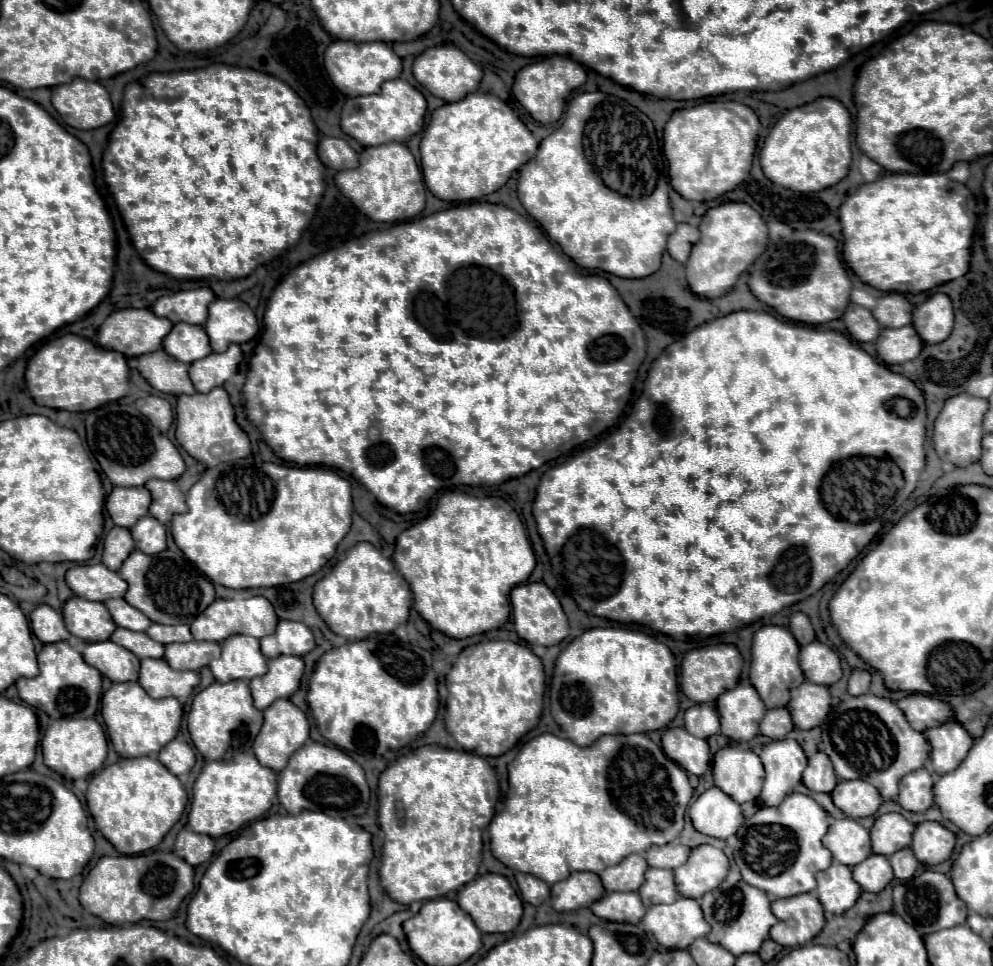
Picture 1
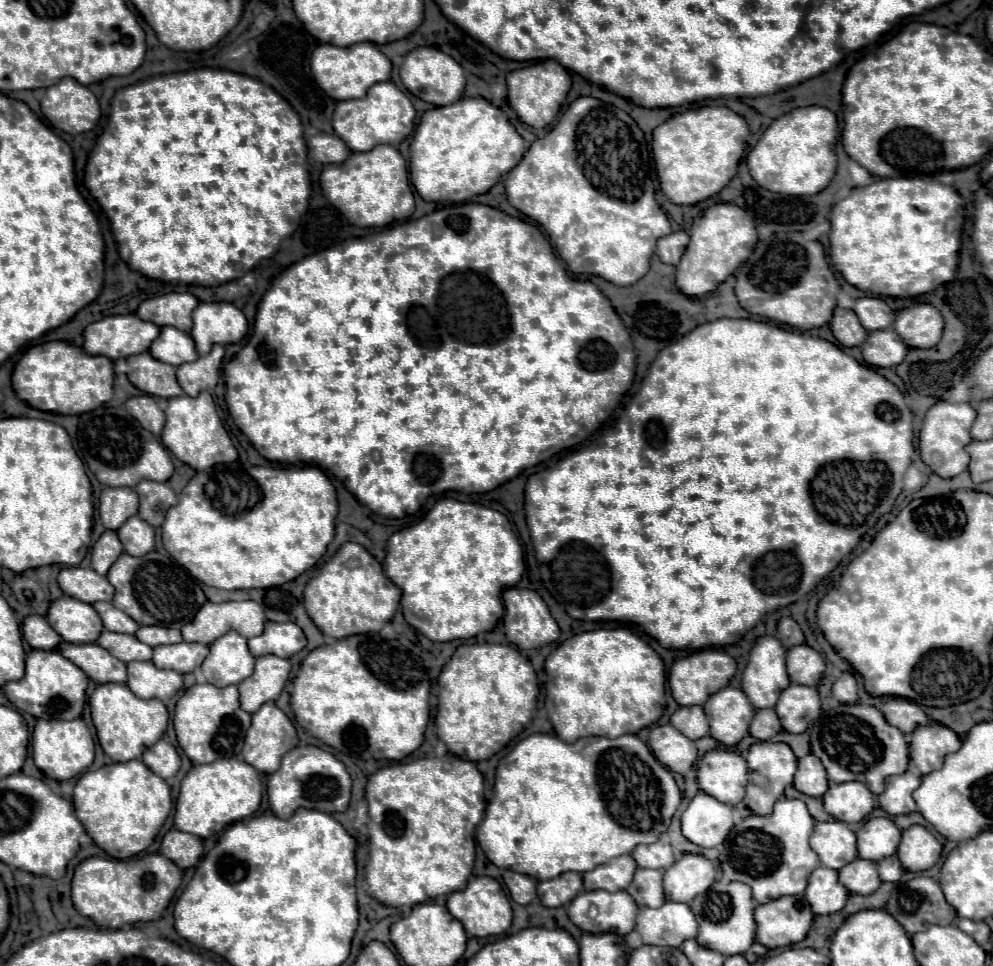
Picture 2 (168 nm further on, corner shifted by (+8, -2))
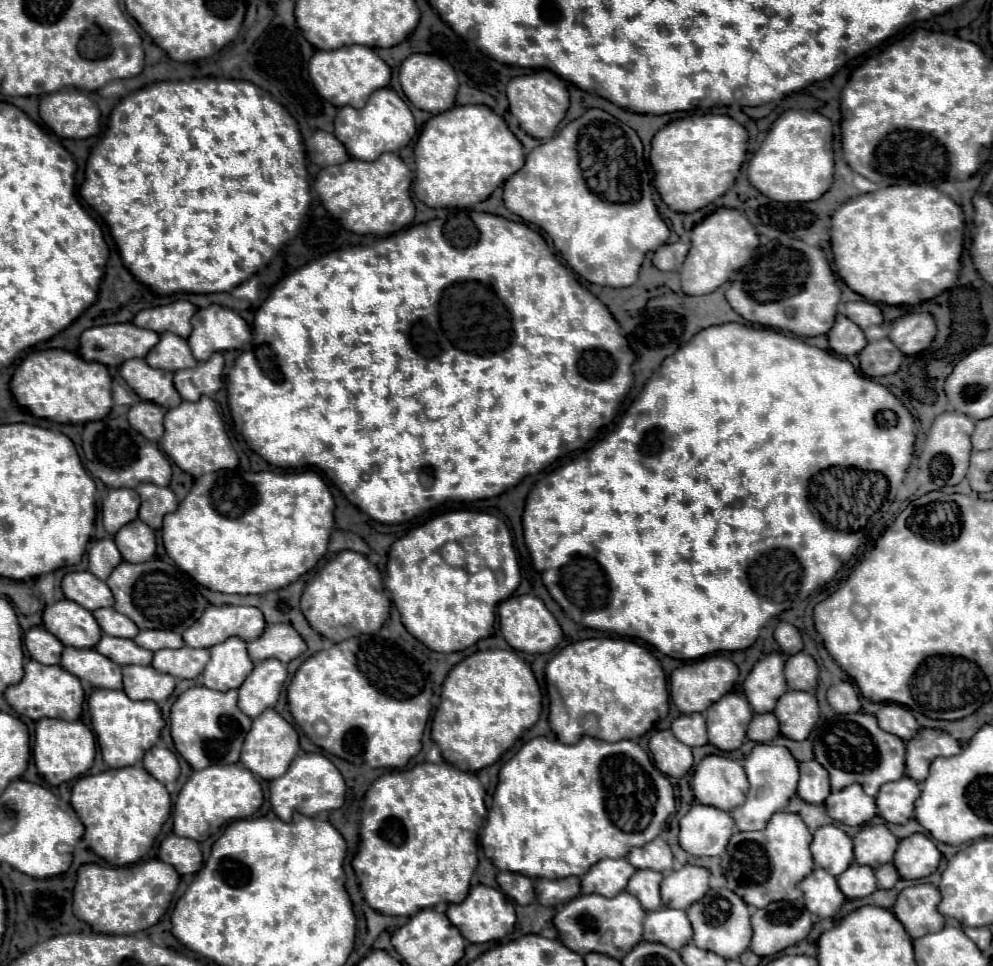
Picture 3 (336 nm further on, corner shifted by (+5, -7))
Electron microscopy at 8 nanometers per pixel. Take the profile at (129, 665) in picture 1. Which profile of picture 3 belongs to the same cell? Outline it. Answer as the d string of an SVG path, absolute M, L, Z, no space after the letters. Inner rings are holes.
M65 647L61 657L61 667L77 675L79 679L89 681L93 687L103 687L103 689L123 687L121 667L115 665L111 659L103 657L101 653L97 653L95 649Z

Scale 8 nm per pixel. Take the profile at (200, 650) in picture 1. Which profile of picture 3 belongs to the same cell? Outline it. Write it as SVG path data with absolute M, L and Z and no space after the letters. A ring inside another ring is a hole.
M179 647L179 649L155 651L151 665L159 673L167 673L177 679L195 679L197 675L201 675L207 661L209 661L209 649Z

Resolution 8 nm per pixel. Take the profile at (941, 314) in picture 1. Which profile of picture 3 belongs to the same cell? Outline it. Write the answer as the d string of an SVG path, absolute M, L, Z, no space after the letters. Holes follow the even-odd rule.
M911 313L893 321L889 339L905 355L917 355L929 349L935 335L937 335L937 325L931 313Z

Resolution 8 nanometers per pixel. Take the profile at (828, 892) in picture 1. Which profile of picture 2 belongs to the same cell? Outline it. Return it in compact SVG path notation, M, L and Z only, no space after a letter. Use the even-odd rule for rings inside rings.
M818 866L808 878L808 888L804 896L812 906L812 912L834 914L844 908L848 900L848 890L838 882L836 870Z

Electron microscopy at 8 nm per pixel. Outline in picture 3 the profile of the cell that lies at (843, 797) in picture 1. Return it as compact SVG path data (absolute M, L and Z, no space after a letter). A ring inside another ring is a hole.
M849 785L847 789L833 791L827 797L825 807L827 815L843 825L863 825L877 813L875 799L867 797L859 785Z

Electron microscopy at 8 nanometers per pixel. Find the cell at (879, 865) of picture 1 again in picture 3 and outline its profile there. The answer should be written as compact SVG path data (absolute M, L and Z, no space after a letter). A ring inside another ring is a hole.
M851 863L849 869L837 877L837 883L847 899L861 899L877 889L875 871L859 863Z

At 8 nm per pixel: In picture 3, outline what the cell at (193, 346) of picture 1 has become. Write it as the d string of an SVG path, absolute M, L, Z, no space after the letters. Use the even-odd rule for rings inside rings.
M163 333L161 341L147 353L145 361L155 369L165 371L179 371L197 365L187 341L183 337L175 337L175 333Z

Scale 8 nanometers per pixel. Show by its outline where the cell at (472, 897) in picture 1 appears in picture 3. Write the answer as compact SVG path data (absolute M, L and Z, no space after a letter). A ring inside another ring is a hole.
M487 885L471 887L471 891L463 903L449 905L447 917L461 931L461 935L471 943L487 943L487 941L503 939L515 927L515 909L513 909L511 899L505 893L501 893L499 889L493 889Z

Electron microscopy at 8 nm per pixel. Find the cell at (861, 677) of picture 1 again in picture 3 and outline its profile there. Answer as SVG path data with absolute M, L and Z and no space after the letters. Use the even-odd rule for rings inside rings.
M849 681L829 687L827 701L837 713L857 713L861 709L859 695L857 695L853 683L849 683Z

